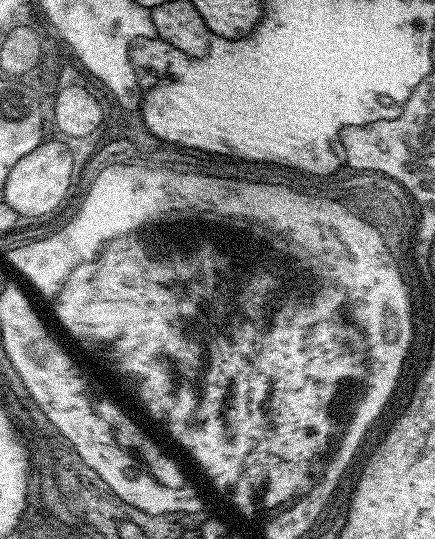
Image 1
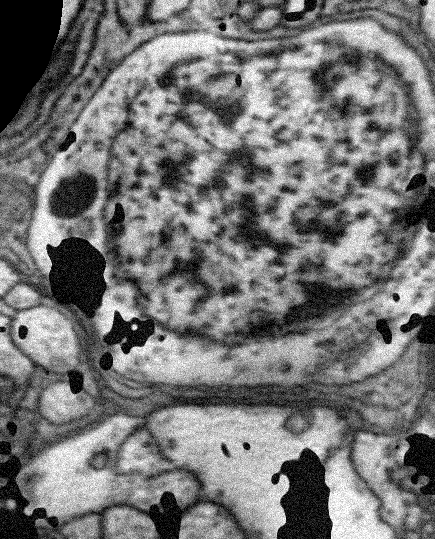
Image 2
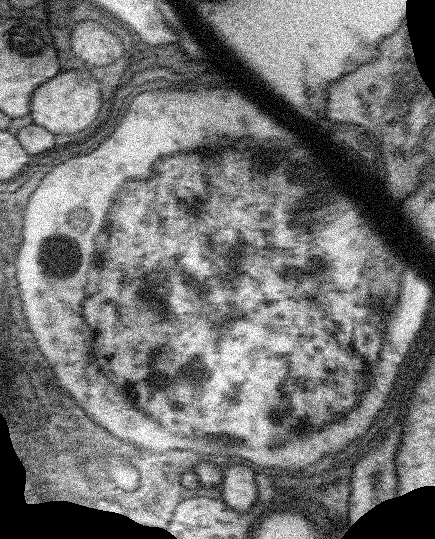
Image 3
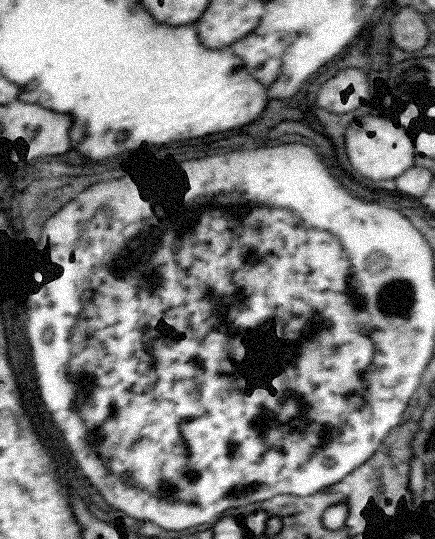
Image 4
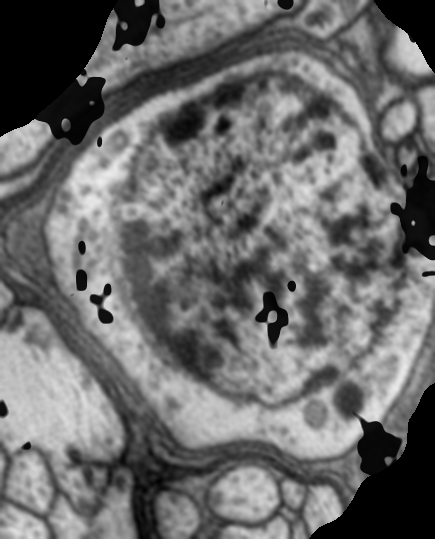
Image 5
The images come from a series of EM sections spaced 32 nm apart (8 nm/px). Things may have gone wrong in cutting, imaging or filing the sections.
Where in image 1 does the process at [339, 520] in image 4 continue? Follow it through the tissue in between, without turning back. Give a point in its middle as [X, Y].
[134, 536]

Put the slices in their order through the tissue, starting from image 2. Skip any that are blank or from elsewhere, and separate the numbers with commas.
2, 3, 4, 5, 1

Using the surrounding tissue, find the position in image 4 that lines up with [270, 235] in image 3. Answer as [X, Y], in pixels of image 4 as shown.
[181, 292]

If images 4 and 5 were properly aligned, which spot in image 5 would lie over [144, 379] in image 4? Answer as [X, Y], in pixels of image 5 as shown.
[221, 171]

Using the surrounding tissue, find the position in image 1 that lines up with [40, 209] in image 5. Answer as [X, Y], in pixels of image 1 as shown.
[392, 240]

